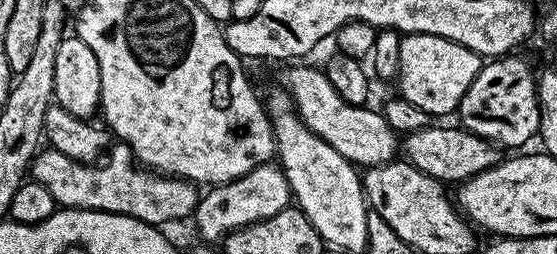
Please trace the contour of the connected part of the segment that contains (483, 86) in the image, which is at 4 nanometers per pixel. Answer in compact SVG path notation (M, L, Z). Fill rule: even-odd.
M502 56L486 61L459 107L460 125L498 147L521 146L538 137L541 109L537 99L538 75L521 58Z

